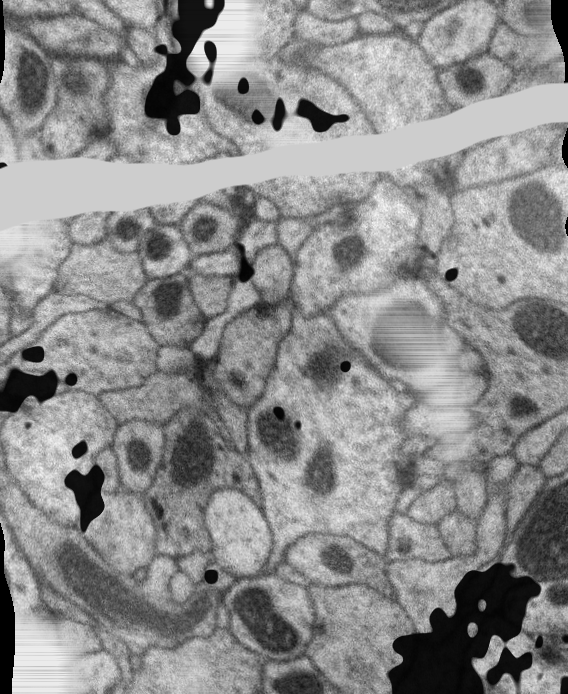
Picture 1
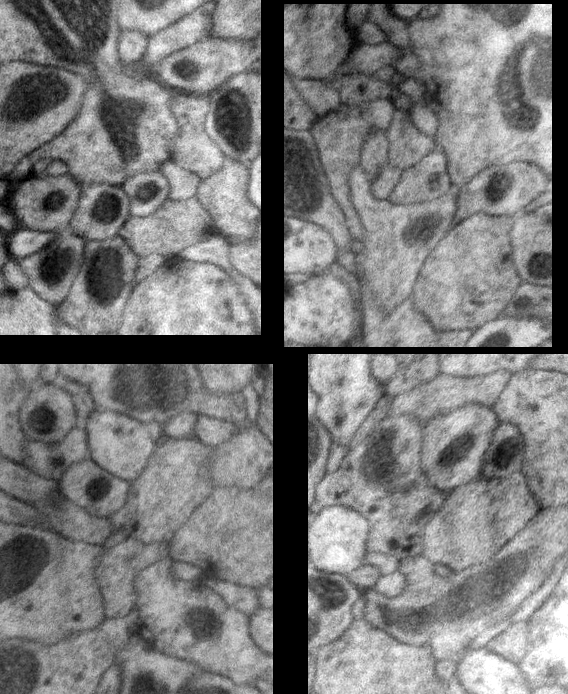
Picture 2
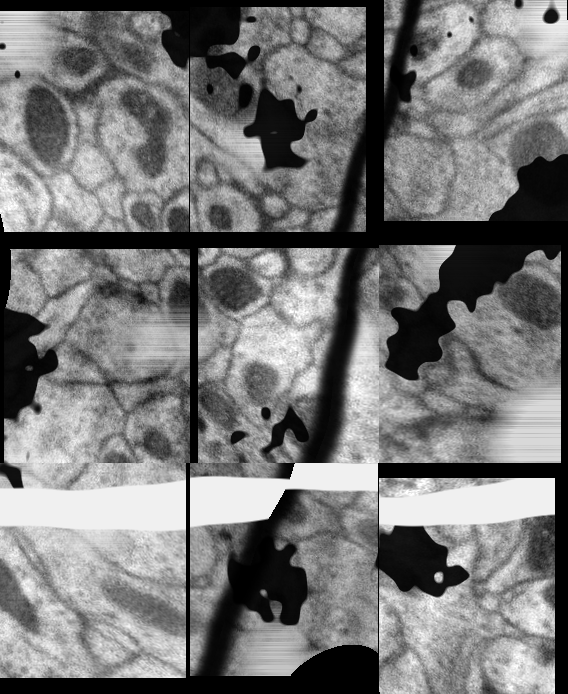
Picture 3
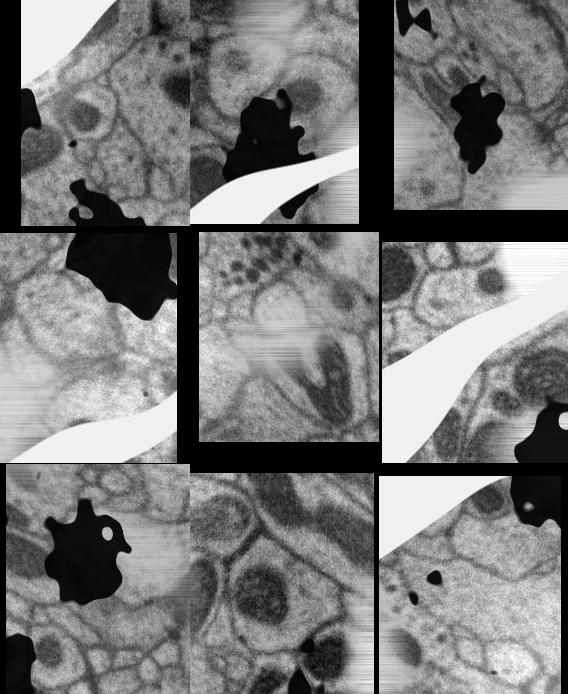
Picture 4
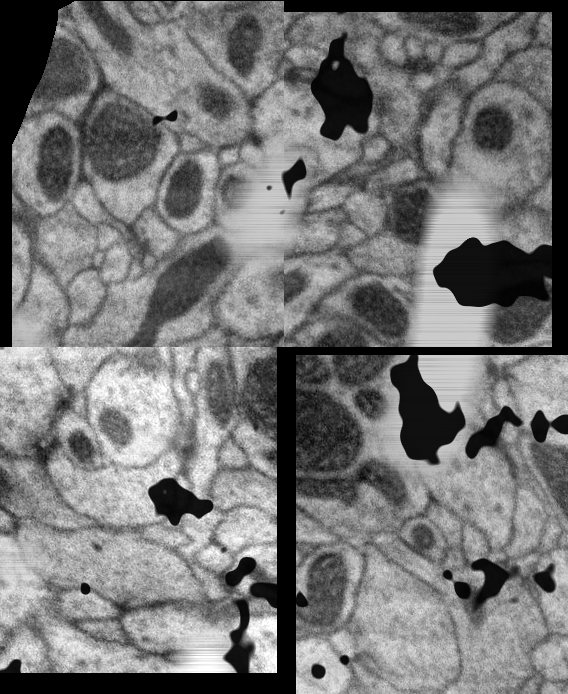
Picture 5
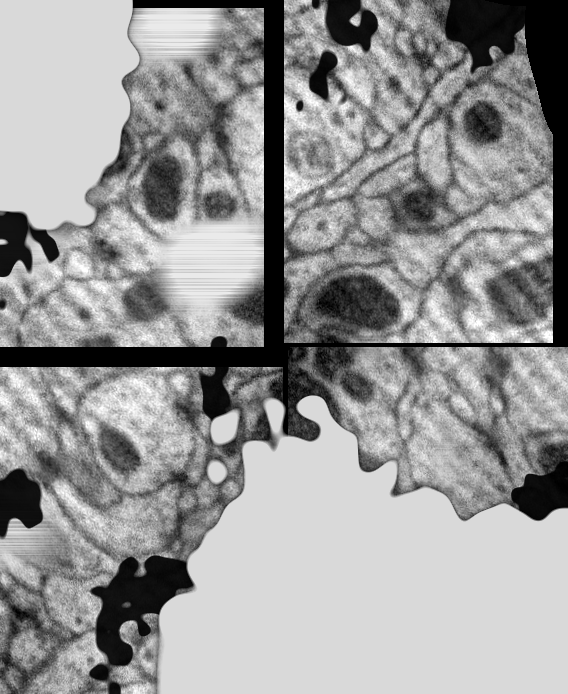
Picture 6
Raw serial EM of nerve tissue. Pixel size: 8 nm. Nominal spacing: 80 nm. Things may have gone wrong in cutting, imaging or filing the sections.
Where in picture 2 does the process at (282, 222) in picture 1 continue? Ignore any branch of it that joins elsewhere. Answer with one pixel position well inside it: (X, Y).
(243, 599)

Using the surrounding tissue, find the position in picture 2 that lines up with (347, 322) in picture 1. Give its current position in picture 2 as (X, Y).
(197, 675)

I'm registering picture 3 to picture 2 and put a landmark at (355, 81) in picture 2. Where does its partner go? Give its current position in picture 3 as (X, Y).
(477, 405)

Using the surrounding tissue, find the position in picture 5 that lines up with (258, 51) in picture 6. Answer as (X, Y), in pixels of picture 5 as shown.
(282, 50)

